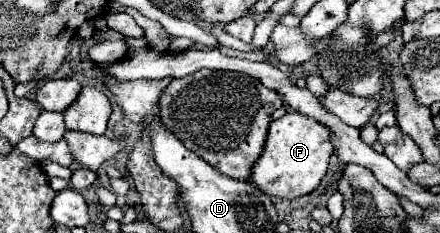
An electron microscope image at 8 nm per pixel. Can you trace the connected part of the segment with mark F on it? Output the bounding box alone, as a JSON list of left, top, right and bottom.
[249,111,333,199]

